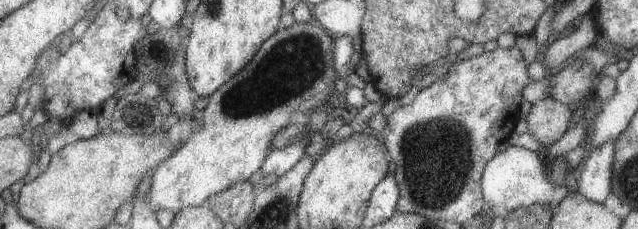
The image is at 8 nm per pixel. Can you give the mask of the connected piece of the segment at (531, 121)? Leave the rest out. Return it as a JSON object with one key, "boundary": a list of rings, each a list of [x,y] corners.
{"boundary":[[[544,97],[530,106],[525,121],[527,132],[547,147],[554,144],[570,126],[570,110],[564,103],[556,102],[550,97]]]}

